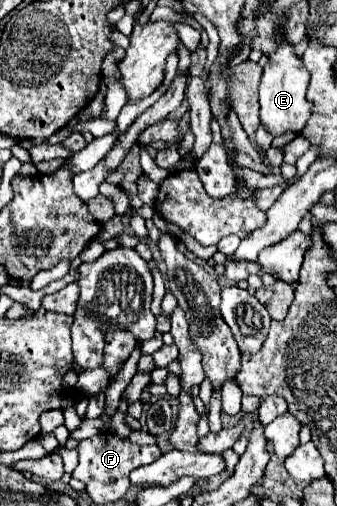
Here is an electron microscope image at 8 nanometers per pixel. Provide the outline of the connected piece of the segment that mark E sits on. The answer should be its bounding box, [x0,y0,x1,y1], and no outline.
[259,37,309,137]

